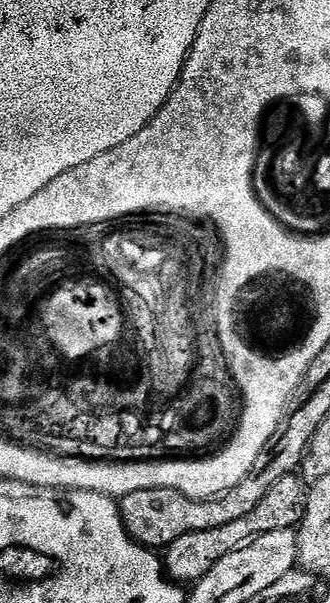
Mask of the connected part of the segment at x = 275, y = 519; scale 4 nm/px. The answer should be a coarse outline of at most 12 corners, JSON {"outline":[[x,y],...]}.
{"outline":[[283,476],[247,516],[187,532],[163,551],[177,584],[195,584],[223,556],[301,524],[307,486]]}

